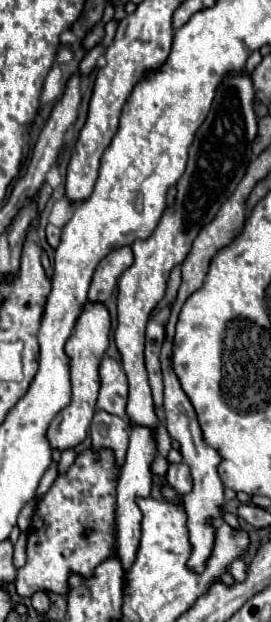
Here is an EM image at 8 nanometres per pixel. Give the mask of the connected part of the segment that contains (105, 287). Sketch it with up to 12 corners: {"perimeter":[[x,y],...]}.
{"perimeter":[[130,248],[108,254],[94,272],[88,302],[106,302],[122,272],[132,266]]}

